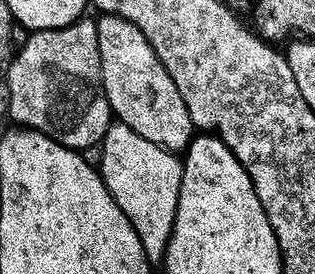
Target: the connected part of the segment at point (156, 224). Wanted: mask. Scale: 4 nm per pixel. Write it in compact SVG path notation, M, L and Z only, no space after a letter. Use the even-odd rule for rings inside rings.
M135 136L114 137L107 137L102 150L102 175L110 195L136 228L142 243L147 246L165 246L174 231L180 188L183 187L183 161L179 155L160 148L150 140Z

